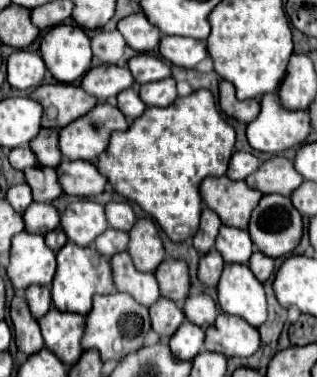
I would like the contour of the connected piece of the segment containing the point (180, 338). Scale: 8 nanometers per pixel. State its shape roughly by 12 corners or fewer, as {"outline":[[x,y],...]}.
{"outline":[[185,321],[171,337],[175,357],[191,361],[203,349],[203,329]]}

